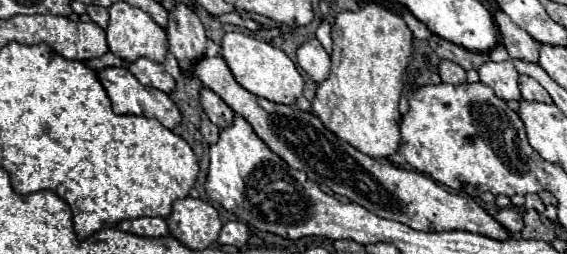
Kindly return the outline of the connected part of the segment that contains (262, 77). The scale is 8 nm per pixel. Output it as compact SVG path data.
M226 33L222 39L222 59L232 71L234 79L250 93L264 97L274 103L292 105L298 97L302 97L304 81L292 63L292 59L278 47L272 47L266 41L258 41L244 33Z

